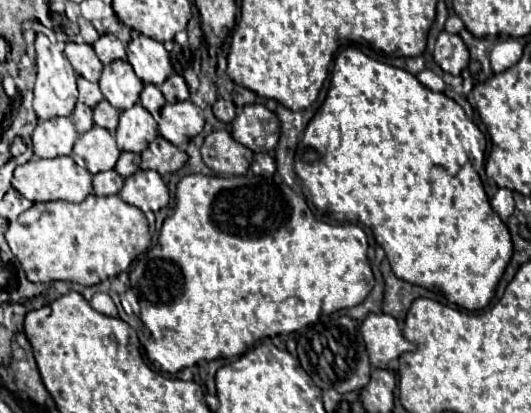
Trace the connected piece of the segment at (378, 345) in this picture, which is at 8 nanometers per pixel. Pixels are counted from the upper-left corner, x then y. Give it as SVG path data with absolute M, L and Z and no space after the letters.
M369 313L361 325L361 335L371 365L377 369L387 369L391 359L397 359L401 353L415 349L415 345L403 337L397 321L387 313Z

